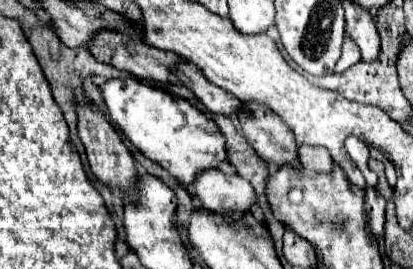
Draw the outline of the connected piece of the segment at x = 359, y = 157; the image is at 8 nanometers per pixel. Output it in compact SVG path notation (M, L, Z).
M348 137L348 153L350 153L350 157L352 157L352 161L358 165L358 169L360 171L370 171L368 169L368 159L370 159L370 151L368 151L368 147L358 139L358 137Z

